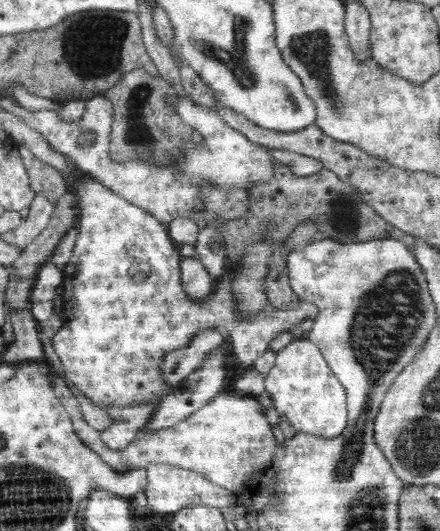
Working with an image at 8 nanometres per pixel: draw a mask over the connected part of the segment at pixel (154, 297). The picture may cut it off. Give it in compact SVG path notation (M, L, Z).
M81 171L74 176L71 184L80 207L79 232L71 260L63 269L63 323L52 338L52 345L61 360L66 381L94 400L96 405L107 409L108 406L121 408L146 402L157 409L163 397L174 389L161 377L161 359L166 352L187 346L199 331L208 328L220 330L232 343L242 371L250 371L254 361L266 353L270 341L280 332L288 331L304 320L314 320L319 315L317 305L300 301L296 306L291 303L284 310L278 310L269 303L264 312L239 319L235 313L238 311L238 302L231 296L233 278L226 275L213 285L205 301L194 302L185 294L181 284L180 266L184 256L180 255L179 246L170 237L163 222Z

